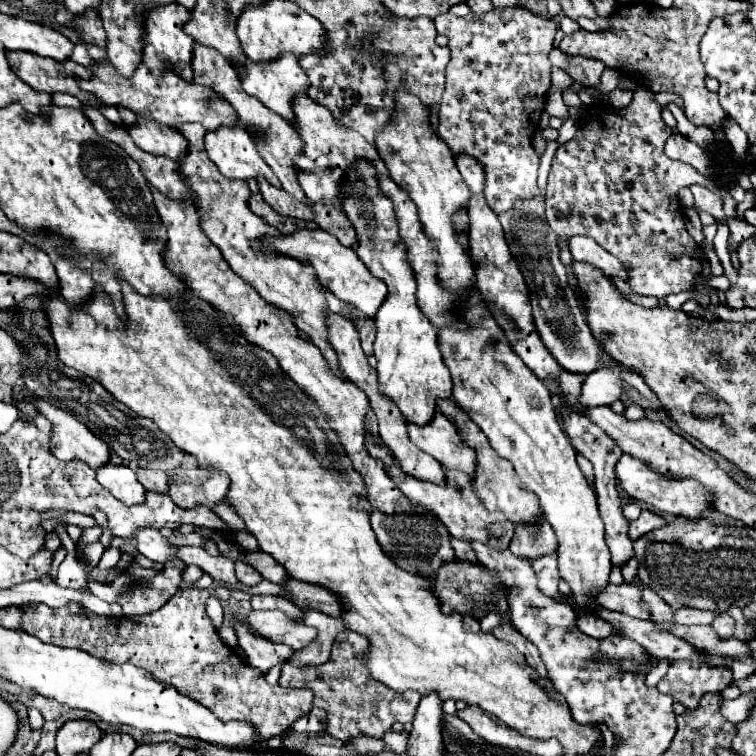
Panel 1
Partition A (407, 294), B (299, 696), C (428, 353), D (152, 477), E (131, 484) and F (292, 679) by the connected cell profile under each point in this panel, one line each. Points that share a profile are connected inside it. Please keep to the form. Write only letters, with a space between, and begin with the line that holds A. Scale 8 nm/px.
A C
B
D
E
F

